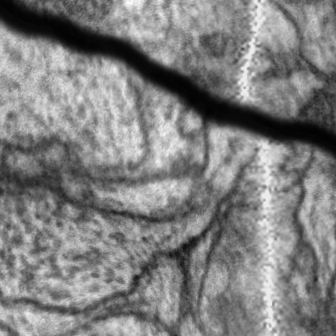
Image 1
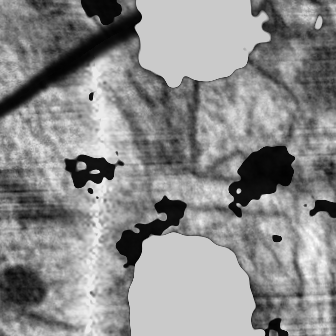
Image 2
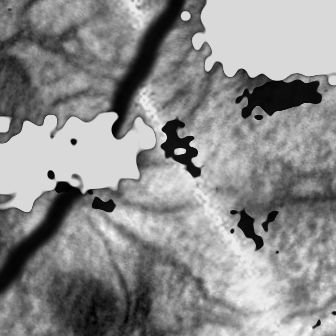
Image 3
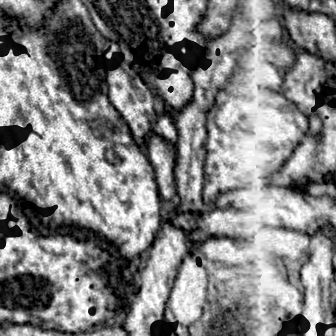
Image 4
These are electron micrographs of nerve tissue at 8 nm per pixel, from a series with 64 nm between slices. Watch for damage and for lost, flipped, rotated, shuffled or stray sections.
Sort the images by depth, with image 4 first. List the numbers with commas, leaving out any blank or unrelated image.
4, 2, 3, 1

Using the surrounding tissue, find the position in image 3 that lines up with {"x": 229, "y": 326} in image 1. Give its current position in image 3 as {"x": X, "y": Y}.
{"x": 88, "y": 306}

